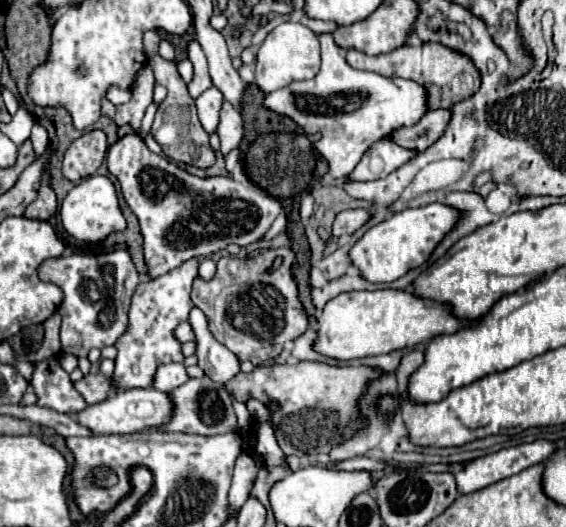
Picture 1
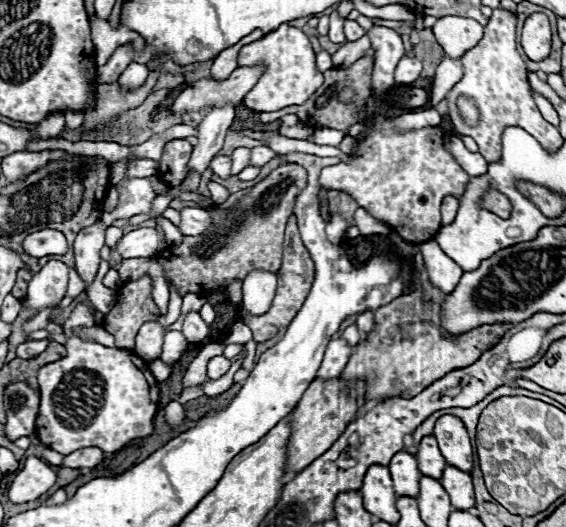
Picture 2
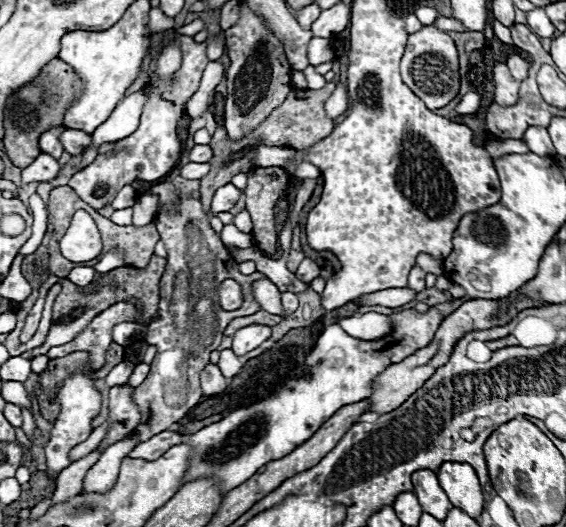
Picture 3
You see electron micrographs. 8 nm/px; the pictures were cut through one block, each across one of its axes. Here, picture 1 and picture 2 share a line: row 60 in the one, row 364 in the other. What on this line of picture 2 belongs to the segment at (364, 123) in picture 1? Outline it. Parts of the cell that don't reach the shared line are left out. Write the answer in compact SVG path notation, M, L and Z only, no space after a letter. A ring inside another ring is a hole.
M332 338L328 342L322 366L318 370L318 378L322 378L322 380L338 378L342 374L342 370L346 368L352 352L354 352L354 346L350 346L344 338Z

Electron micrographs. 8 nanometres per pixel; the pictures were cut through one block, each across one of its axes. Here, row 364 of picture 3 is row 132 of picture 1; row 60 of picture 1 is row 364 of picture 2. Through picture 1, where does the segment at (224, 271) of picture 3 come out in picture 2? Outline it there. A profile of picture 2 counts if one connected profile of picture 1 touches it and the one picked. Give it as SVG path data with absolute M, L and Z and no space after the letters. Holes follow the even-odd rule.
M154 360L154 362L150 362L148 368L150 368L150 372L154 374L154 378L156 378L158 382L168 380L168 376L172 374L172 366L166 364L166 362L162 362L162 360Z

